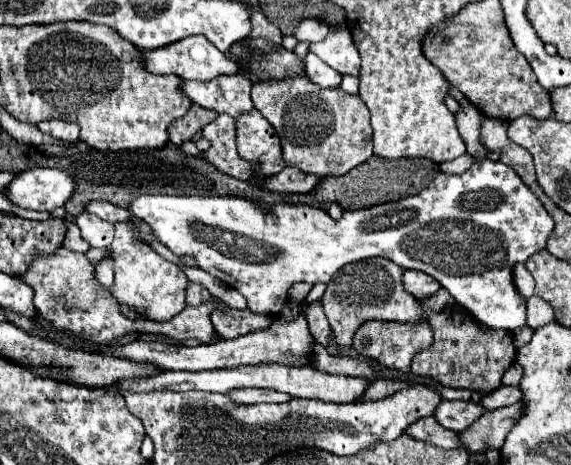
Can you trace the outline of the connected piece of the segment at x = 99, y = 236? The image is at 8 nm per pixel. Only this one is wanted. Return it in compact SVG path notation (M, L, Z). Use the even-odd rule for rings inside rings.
M83 212L77 216L77 226L81 230L81 236L85 242L89 242L93 248L107 248L113 240L113 224L97 218L95 214Z

